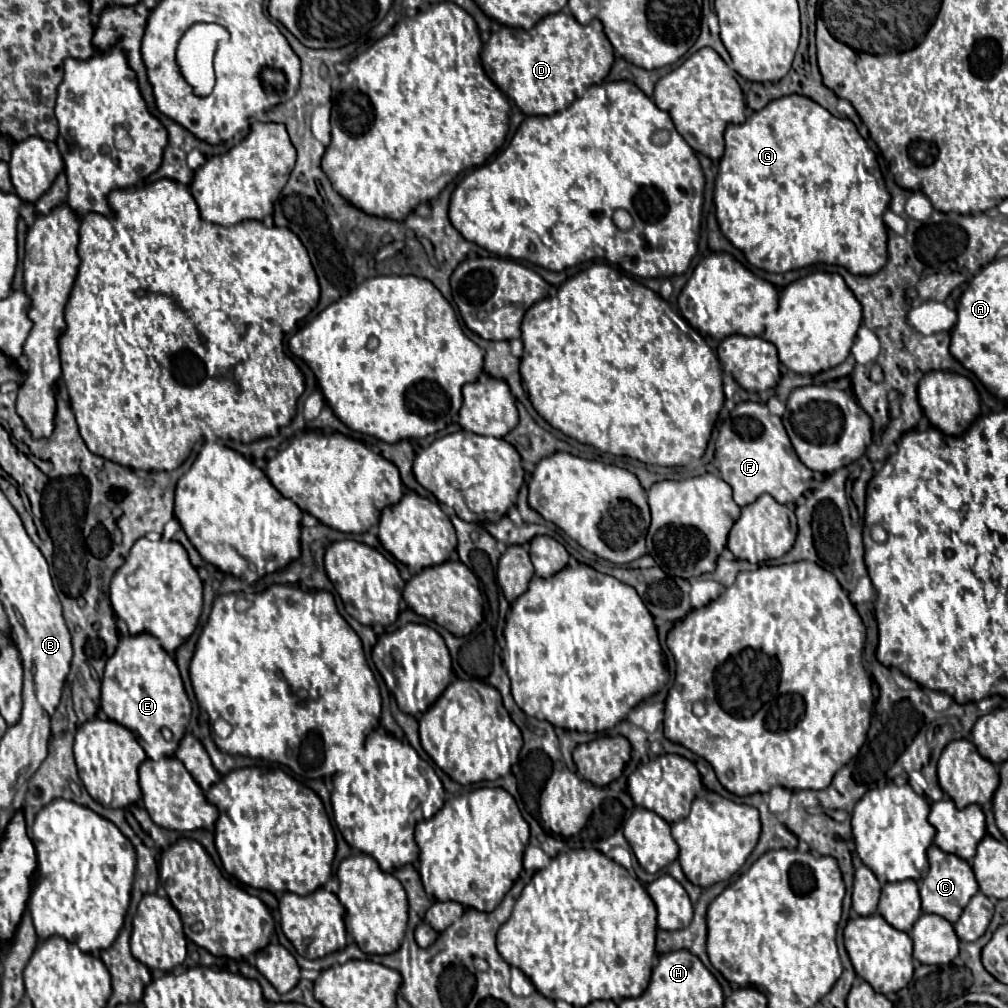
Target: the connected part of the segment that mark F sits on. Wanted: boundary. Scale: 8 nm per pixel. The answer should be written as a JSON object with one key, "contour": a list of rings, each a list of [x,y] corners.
{"contour":[[[751,401],[739,403],[731,411],[729,419],[723,421],[717,437],[715,467],[719,469],[723,481],[731,485],[733,499],[739,507],[753,503],[763,493],[769,493],[777,503],[793,503],[803,495],[813,477],[813,471],[797,457],[781,417],[773,415],[767,405]]]}

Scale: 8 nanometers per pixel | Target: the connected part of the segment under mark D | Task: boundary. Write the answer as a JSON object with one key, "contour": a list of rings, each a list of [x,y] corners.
{"contour":[[[565,11],[547,15],[537,27],[533,27],[533,31],[501,27],[491,35],[481,53],[489,79],[513,99],[525,115],[559,113],[591,85],[603,83],[613,59],[613,47],[605,37],[601,23],[591,21],[589,25],[581,25]]]}

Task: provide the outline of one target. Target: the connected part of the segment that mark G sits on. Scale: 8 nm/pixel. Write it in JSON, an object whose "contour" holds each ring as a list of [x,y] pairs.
{"contour":[[[787,95],[787,97],[775,99],[761,111],[753,113],[751,119],[747,119],[745,123],[729,125],[725,129],[725,155],[721,157],[721,163],[719,163],[713,199],[715,199],[715,209],[717,209],[717,221],[719,221],[723,235],[757,269],[771,271],[771,273],[787,273],[787,271],[803,269],[807,265],[827,263],[827,265],[841,265],[853,275],[873,275],[887,263],[887,227],[883,223],[883,215],[889,209],[891,197],[885,189],[885,181],[879,171],[877,157],[849,119],[839,119],[831,115],[819,103],[813,103],[813,99],[809,97]]]}

